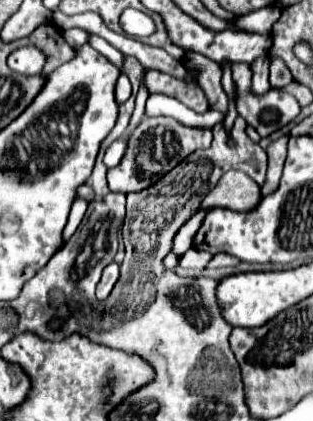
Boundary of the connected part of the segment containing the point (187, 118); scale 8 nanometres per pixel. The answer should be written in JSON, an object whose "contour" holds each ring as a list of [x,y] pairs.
{"contour":[[[158,93],[149,95],[145,105],[145,114],[151,118],[169,116],[169,118],[175,118],[177,122],[181,122],[189,128],[207,128],[207,130],[211,130],[213,124],[223,120],[221,112],[207,110],[205,114],[197,114],[197,112],[185,108],[179,100]]]}

